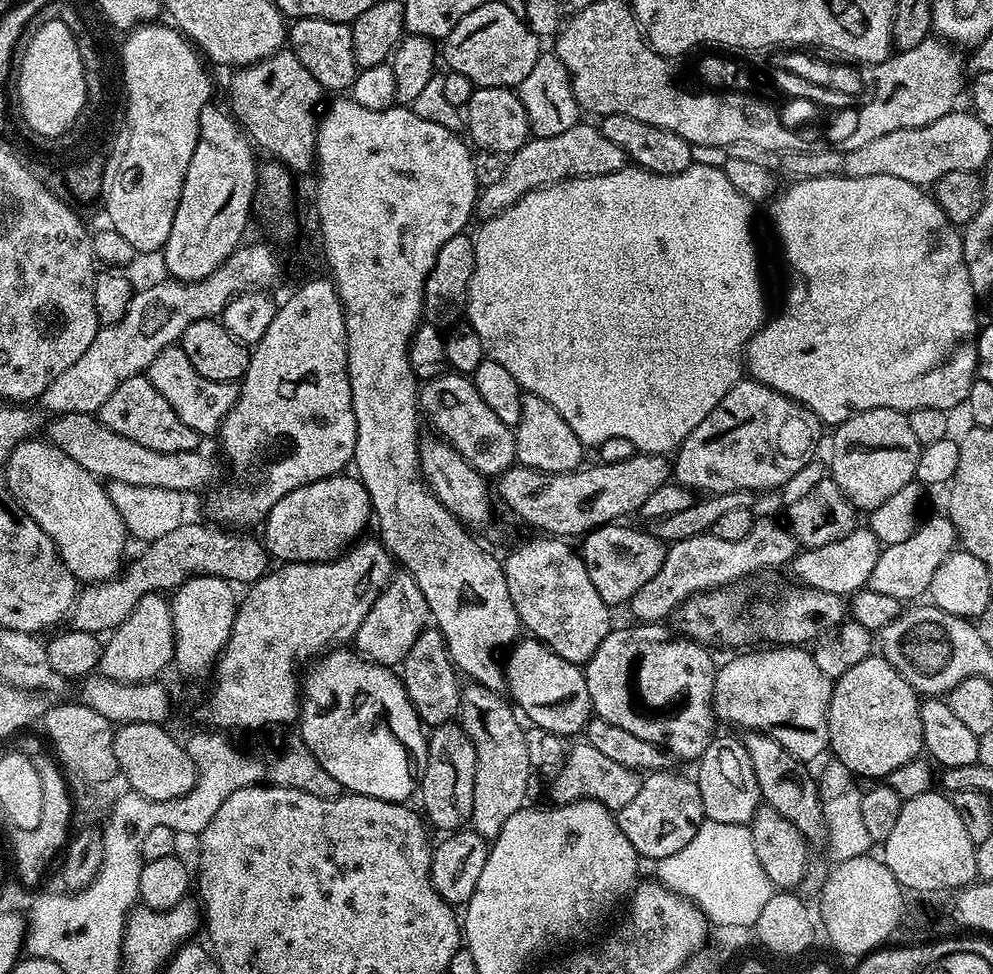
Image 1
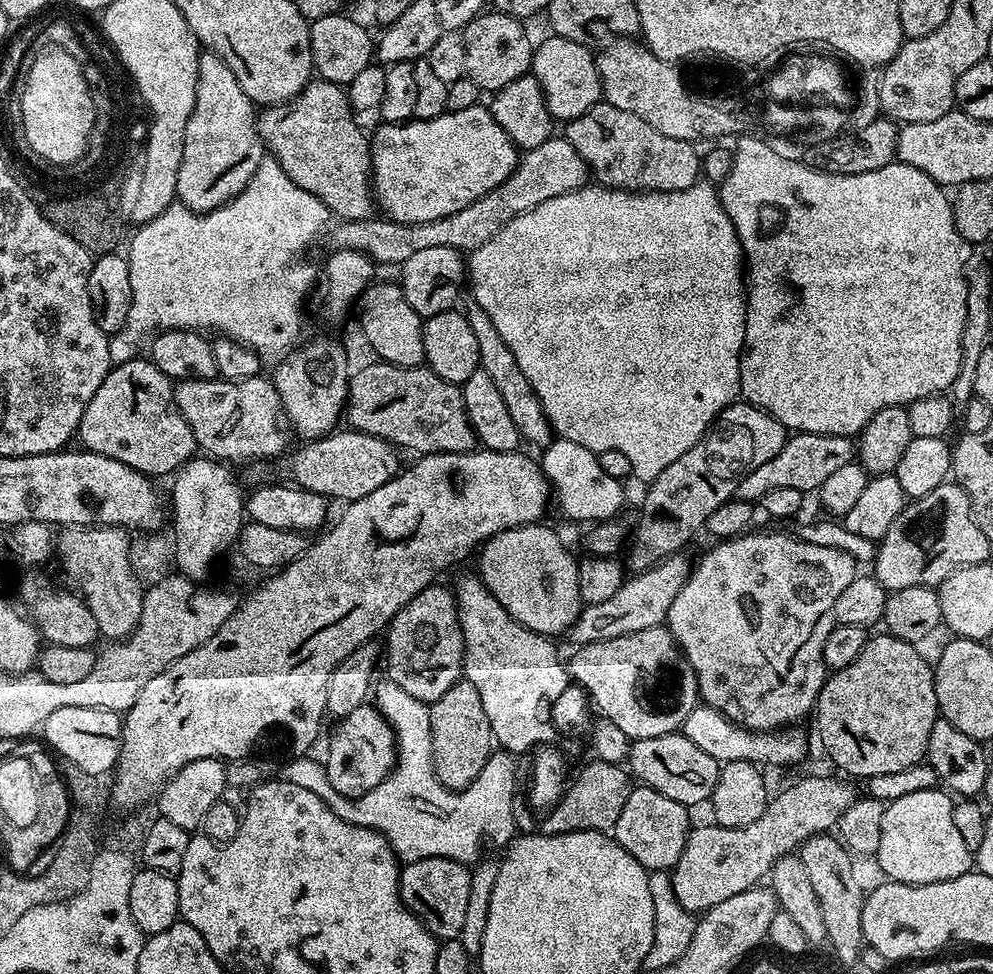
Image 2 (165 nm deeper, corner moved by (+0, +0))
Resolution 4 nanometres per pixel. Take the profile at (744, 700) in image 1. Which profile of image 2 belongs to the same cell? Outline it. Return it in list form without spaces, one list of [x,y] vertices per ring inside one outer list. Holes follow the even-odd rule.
[[[697,706],[686,718],[682,731],[690,742],[694,742],[694,746],[706,750],[706,754],[720,761],[721,765],[751,760],[757,766],[773,764],[776,768],[784,768],[787,764],[798,763],[808,752],[808,740],[802,729],[800,726],[789,726],[775,732],[749,732],[727,720],[716,708]]]

